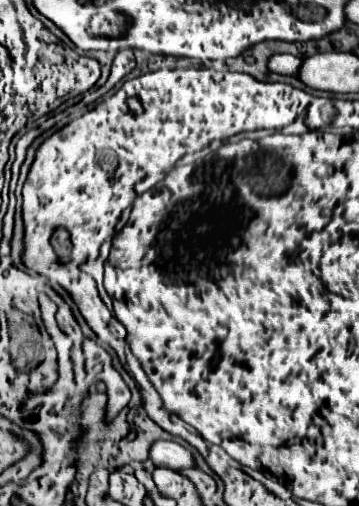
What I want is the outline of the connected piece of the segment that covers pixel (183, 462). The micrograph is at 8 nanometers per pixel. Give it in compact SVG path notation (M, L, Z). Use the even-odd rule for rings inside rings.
M156 442L150 450L150 458L156 466L172 470L184 470L196 466L192 454L176 442Z

